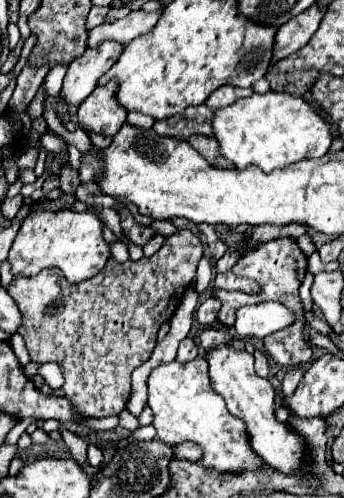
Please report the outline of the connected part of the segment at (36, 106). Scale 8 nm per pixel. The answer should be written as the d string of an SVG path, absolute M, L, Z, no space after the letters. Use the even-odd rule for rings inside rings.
M40 87L40 89L38 89L38 93L36 93L36 97L32 99L32 103L28 105L28 109L26 109L26 111L30 111L30 115L32 115L32 117L40 117L40 115L42 115L42 111L44 111L44 105L42 105L42 103L44 103L44 99L46 99L46 97L44 97L44 89Z

